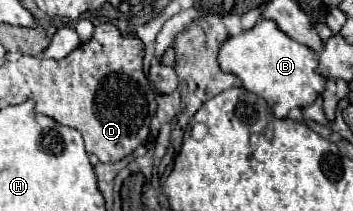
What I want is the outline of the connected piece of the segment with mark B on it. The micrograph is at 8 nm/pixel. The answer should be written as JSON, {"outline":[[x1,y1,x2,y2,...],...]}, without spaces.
{"outline":[[260,20,252,30,230,36,220,48,218,62,224,72,236,74,248,92,262,96,276,118,286,118,292,108,310,106,326,88,326,78,316,74,318,54,288,38,272,20]]}

